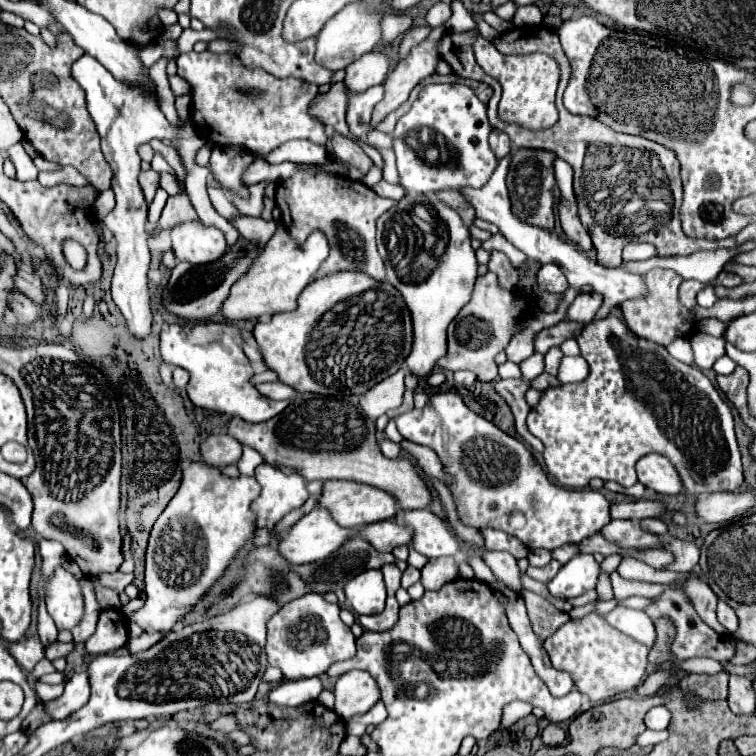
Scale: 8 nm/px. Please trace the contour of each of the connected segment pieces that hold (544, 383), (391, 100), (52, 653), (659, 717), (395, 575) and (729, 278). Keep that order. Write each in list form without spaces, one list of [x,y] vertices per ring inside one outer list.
[[[542,373],[542,375],[538,375],[536,379],[530,381],[530,387],[540,389],[540,391],[544,391],[544,389],[548,389],[548,387],[558,387],[558,385],[562,385],[562,383],[560,383],[556,377],[548,375],[548,373]]]
[[[434,27],[432,33],[410,51],[406,59],[402,59],[394,71],[384,81],[384,99],[376,105],[372,113],[370,127],[374,129],[390,111],[398,109],[410,95],[410,91],[422,81],[424,77],[432,75],[436,71],[436,63],[440,59],[438,55],[438,41],[446,33],[444,27]]]
[[[56,641],[56,643],[46,651],[46,657],[48,657],[50,661],[54,661],[56,657],[66,657],[72,649],[74,649],[74,641],[70,641],[70,643],[60,643],[60,641]]]
[[[654,707],[646,713],[646,727],[654,731],[664,730],[670,721],[670,713],[664,707]]]
[[[384,565],[382,573],[384,573],[384,583],[386,583],[386,589],[388,589],[388,595],[394,595],[396,589],[400,587],[402,571],[396,565]]]
[[[722,271],[720,275],[718,275],[718,279],[712,283],[712,285],[724,285],[724,287],[736,287],[736,285],[740,285],[742,283],[742,279],[736,275],[736,273],[726,273],[726,271]]]

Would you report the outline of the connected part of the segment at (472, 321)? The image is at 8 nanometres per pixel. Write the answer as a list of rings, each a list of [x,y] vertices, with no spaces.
[[[490,271],[478,277],[472,299],[460,309],[460,313],[448,327],[448,353],[438,361],[438,365],[450,371],[468,369],[474,371],[480,381],[494,381],[498,377],[494,357],[506,349],[516,333],[516,325],[520,323],[520,319],[524,319],[526,313],[534,313],[534,303],[536,299],[532,295],[526,295],[518,289],[508,291],[500,287],[498,277]]]

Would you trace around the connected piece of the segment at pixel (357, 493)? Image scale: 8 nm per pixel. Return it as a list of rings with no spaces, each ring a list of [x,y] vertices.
[[[328,481],[328,483],[324,483],[322,493],[318,497],[318,507],[328,509],[332,513],[334,521],[346,529],[358,529],[358,527],[368,525],[368,523],[390,519],[398,511],[396,499],[392,495],[384,493],[382,489],[362,485],[362,483],[352,483],[352,481]]]

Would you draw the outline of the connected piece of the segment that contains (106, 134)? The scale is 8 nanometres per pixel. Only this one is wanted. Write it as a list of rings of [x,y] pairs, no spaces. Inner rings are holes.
[[[84,53],[78,61],[74,61],[72,77],[86,91],[88,111],[90,111],[90,115],[96,123],[96,129],[102,137],[102,153],[114,171],[112,189],[116,193],[116,207],[104,219],[104,225],[112,231],[112,235],[118,243],[118,263],[116,263],[114,277],[112,277],[112,299],[118,305],[118,309],[122,311],[122,315],[126,317],[130,331],[136,337],[144,339],[150,333],[152,309],[150,309],[148,275],[146,275],[148,265],[150,265],[148,233],[146,233],[146,209],[148,207],[146,207],[146,201],[144,201],[144,195],[142,195],[142,189],[138,183],[138,173],[140,173],[140,157],[136,153],[138,145],[148,143],[150,139],[172,141],[172,145],[176,147],[176,151],[182,159],[182,165],[186,169],[186,179],[188,181],[192,179],[192,183],[186,183],[186,193],[188,193],[200,221],[204,225],[218,227],[224,233],[228,247],[232,247],[236,241],[240,241],[240,233],[224,217],[220,217],[216,213],[216,209],[212,207],[212,203],[208,199],[206,179],[208,179],[210,169],[200,167],[194,161],[196,151],[206,143],[206,139],[200,137],[200,133],[196,131],[196,127],[190,121],[180,127],[172,127],[172,123],[168,123],[168,119],[164,117],[164,113],[160,111],[160,107],[154,99],[144,97],[140,89],[134,89],[134,87],[114,79],[112,73],[100,61],[92,59],[88,53]]]

